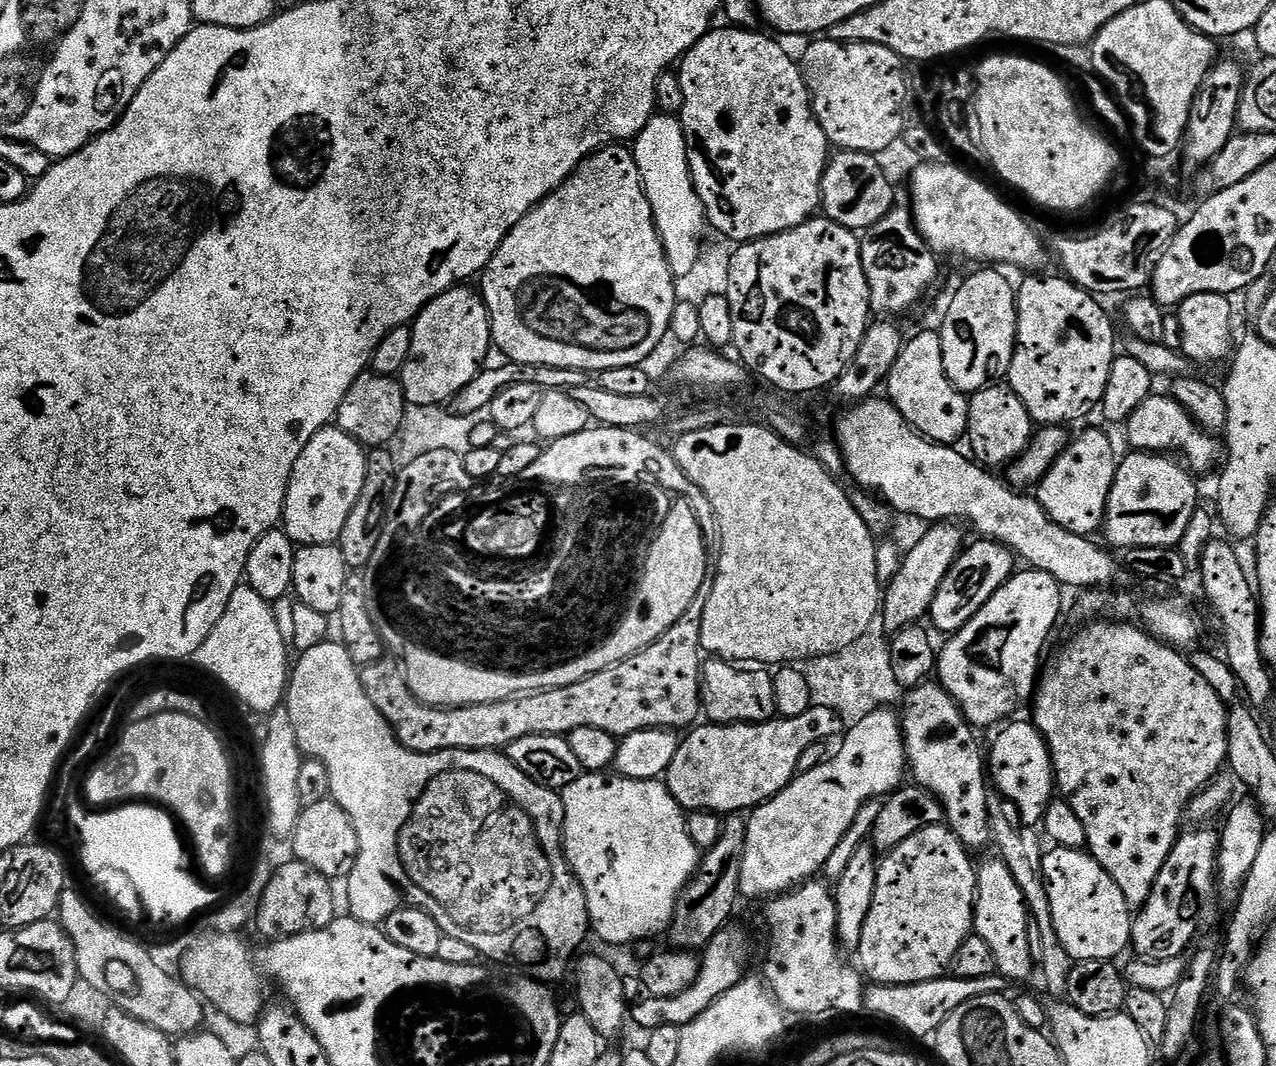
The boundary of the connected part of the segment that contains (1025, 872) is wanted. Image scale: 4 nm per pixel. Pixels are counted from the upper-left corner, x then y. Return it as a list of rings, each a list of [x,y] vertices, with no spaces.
[[[992,790],[988,793],[988,825],[992,827],[994,848],[998,851],[999,859],[1010,866],[1014,874],[1014,882],[1022,889],[1022,894],[1028,903],[1028,914],[1031,920],[1038,922],[1039,936],[1042,937],[1042,958],[1038,962],[1038,972],[1044,975],[1044,984],[1052,998],[1060,998],[1068,991],[1070,970],[1074,963],[1072,956],[1066,954],[1066,946],[1058,942],[1058,930],[1054,930],[1054,914],[1050,910],[1050,894],[1044,881],[1044,854],[1045,845],[1040,845],[1042,836],[1031,824],[1022,822],[1022,814],[1018,814],[1018,806],[1010,802],[1010,798]]]

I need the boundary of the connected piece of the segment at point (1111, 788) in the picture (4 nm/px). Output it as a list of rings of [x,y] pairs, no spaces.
[[[1116,623],[1120,624],[1096,624],[1093,628],[1086,629],[1081,636],[1066,641],[1061,646],[1060,653],[1049,664],[1047,661],[1034,693],[1031,719],[1050,750],[1052,773],[1056,776],[1055,791],[1067,800],[1074,814],[1082,818],[1082,826],[1086,826],[1087,851],[1098,862],[1098,866],[1102,866],[1102,870],[1106,870],[1110,878],[1114,878],[1128,907],[1139,910],[1146,898],[1150,898],[1150,890],[1154,886],[1154,878],[1158,878],[1158,870],[1162,870],[1162,862],[1166,862],[1170,850],[1176,845],[1176,837],[1182,831],[1180,819],[1185,819],[1188,805],[1204,787],[1221,775],[1225,767],[1228,759],[1228,708],[1222,698],[1214,694],[1214,690],[1206,683],[1206,678],[1202,678],[1202,674],[1194,670],[1191,659],[1183,651],[1157,640],[1151,632],[1135,623]]]

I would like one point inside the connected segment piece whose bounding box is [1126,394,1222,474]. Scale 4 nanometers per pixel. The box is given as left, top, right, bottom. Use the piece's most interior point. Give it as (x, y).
(1161, 424)

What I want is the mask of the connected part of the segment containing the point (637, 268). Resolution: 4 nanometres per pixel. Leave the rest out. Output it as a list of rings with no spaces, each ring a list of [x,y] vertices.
[[[609,146],[607,148],[599,148],[597,152],[592,153],[588,159],[581,162],[575,172],[567,182],[562,186],[558,186],[556,192],[552,192],[538,206],[534,206],[534,210],[530,210],[530,214],[526,214],[526,218],[522,218],[522,222],[518,222],[518,226],[514,226],[514,230],[510,230],[510,234],[506,234],[506,238],[502,242],[502,246],[498,246],[498,250],[494,254],[494,258],[488,263],[487,268],[482,273],[482,281],[484,280],[484,288],[482,287],[482,295],[484,304],[488,308],[488,317],[492,323],[492,342],[493,345],[513,364],[537,364],[538,366],[558,366],[559,368],[569,368],[570,370],[582,370],[589,374],[599,374],[602,371],[610,371],[616,367],[634,367],[643,365],[647,361],[649,354],[655,350],[660,342],[669,335],[668,327],[670,326],[670,314],[674,314],[674,306],[678,299],[676,293],[677,281],[674,279],[670,266],[666,262],[666,254],[664,247],[660,241],[660,235],[656,229],[654,222],[654,214],[650,210],[650,202],[646,198],[646,190],[642,186],[642,174],[638,174],[638,162],[634,162],[631,151],[624,146]]]

